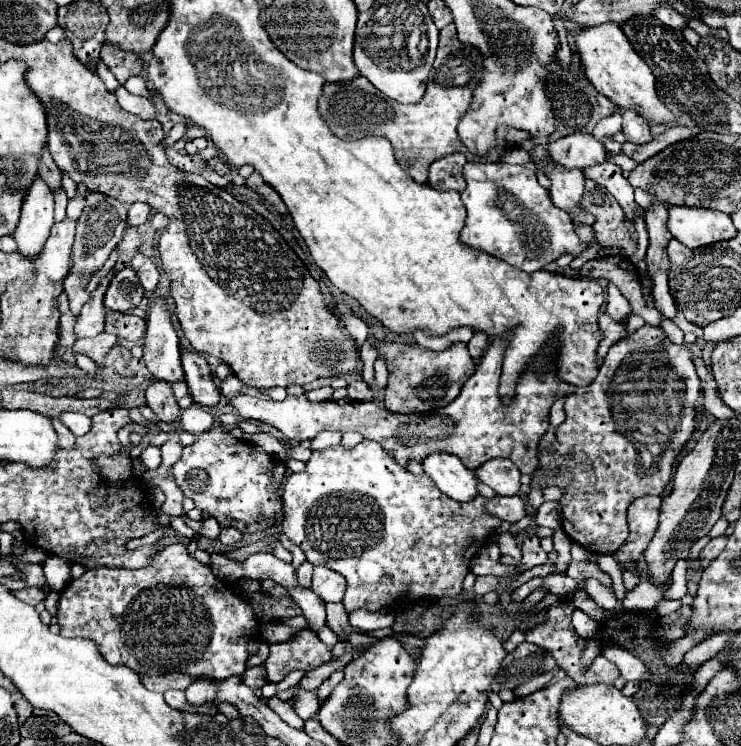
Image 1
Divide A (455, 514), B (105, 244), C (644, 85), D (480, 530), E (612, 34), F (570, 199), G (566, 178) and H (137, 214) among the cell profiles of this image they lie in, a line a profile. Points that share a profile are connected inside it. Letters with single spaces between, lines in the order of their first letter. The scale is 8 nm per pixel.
A D
B
C E
F G
H

